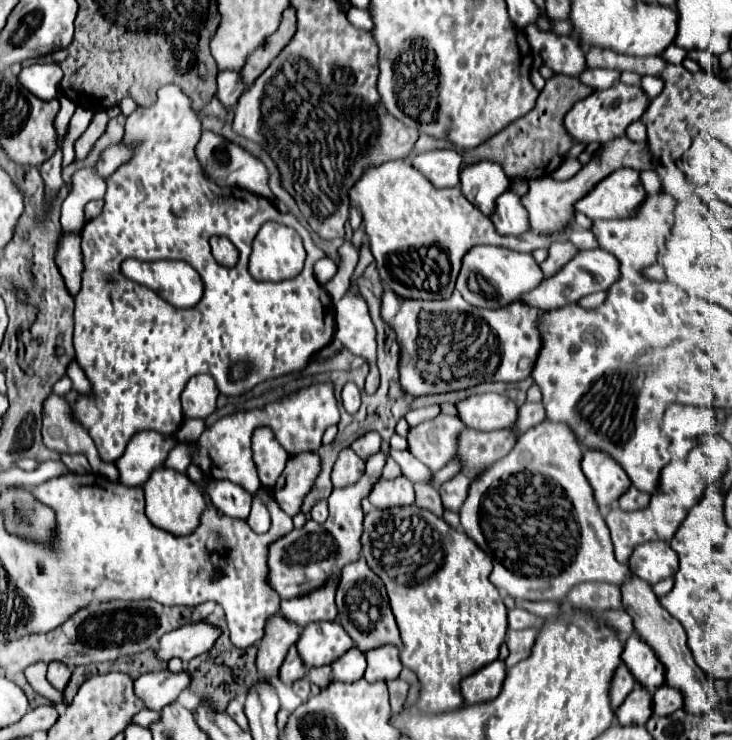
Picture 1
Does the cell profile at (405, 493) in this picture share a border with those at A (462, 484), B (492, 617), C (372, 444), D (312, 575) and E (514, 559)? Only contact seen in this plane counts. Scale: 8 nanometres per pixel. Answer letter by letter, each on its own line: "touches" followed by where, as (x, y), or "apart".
A: apart
B: touches (393, 506)
C: apart
D: touches (372, 487)
E: apart

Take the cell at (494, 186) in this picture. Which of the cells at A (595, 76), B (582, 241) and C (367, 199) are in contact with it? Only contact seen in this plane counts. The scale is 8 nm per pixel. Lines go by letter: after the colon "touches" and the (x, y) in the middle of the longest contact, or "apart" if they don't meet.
A: apart
B: apart
C: touches (472, 203)

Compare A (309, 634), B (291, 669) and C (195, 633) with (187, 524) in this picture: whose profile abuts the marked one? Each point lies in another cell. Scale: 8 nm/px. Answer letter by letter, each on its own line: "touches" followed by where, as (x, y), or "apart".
A: apart
B: apart
C: apart

